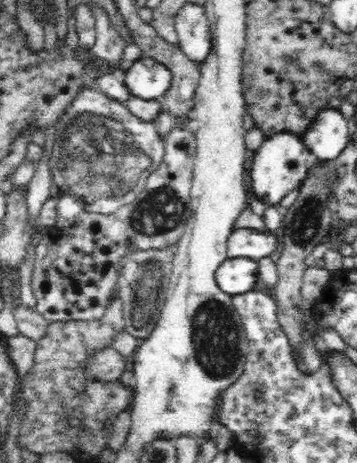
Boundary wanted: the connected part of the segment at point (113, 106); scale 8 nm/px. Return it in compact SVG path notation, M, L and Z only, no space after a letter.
M98 88L81 90L77 98L70 102L62 122L55 126L54 146L49 168L52 174L53 191L56 196L74 194L84 200L86 206L94 204L97 199L104 196L123 196L130 192L140 192L146 188L148 178L162 163L164 157L164 140L158 135L153 122L144 122L135 117L130 109L120 101L106 96Z

